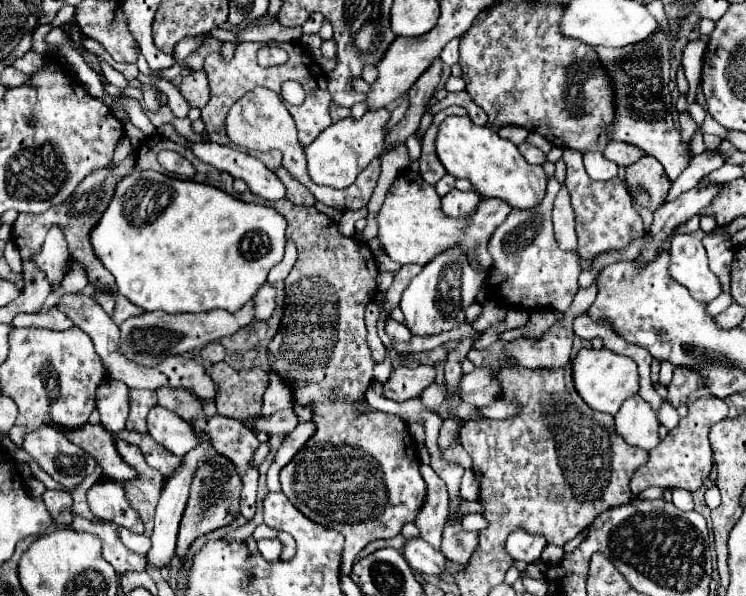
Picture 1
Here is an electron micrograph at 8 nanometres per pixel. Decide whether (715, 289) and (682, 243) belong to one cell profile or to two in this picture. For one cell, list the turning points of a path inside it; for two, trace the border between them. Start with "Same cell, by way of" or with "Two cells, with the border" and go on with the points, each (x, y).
Same cell, by way of (676, 255)

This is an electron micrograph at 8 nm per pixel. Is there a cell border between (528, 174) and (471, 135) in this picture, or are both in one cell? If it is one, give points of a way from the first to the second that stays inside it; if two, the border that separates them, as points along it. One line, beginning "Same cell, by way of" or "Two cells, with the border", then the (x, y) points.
Same cell, by way of (497, 174)

